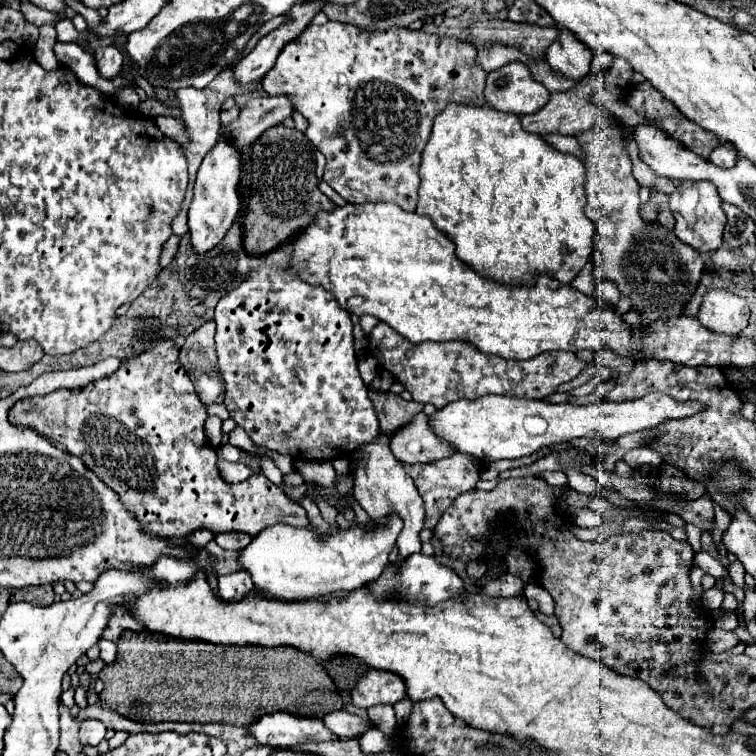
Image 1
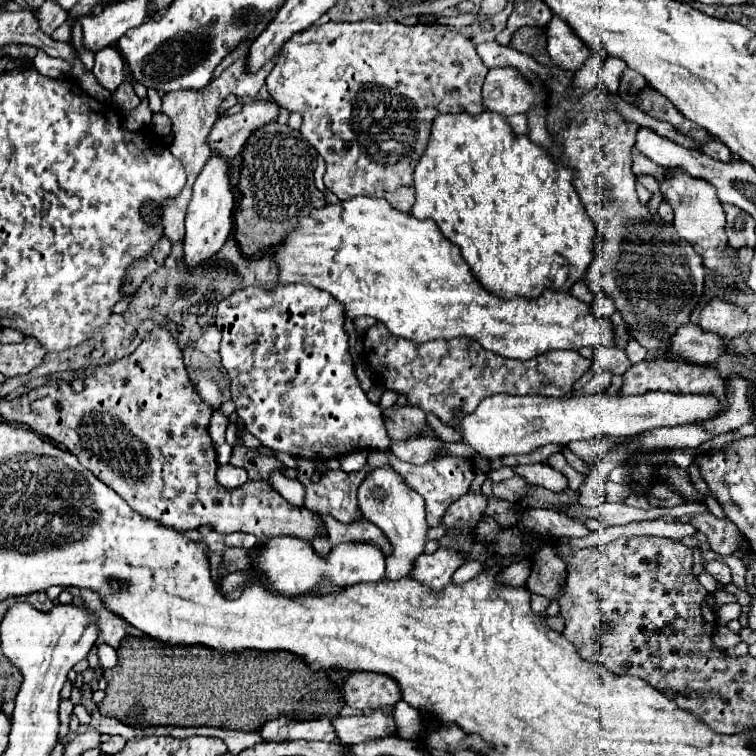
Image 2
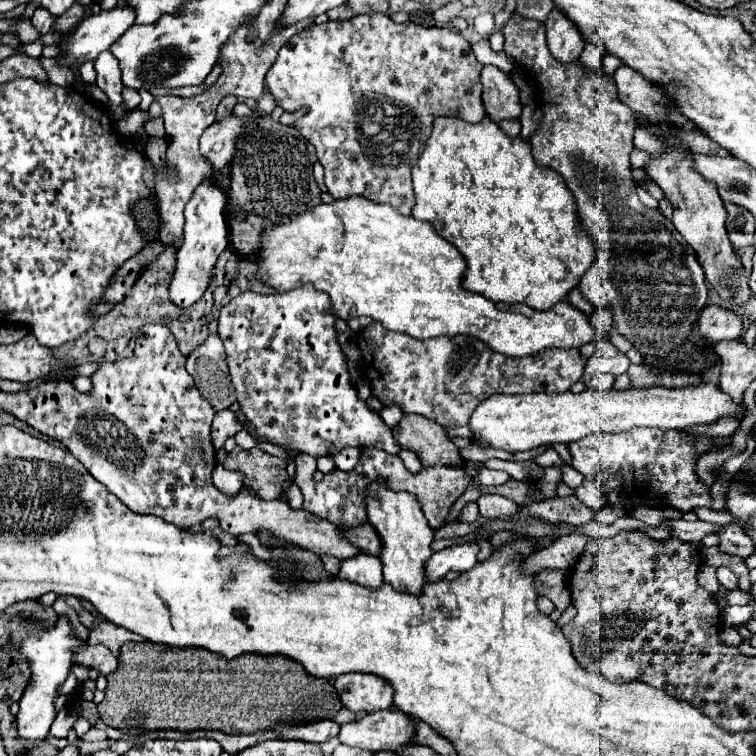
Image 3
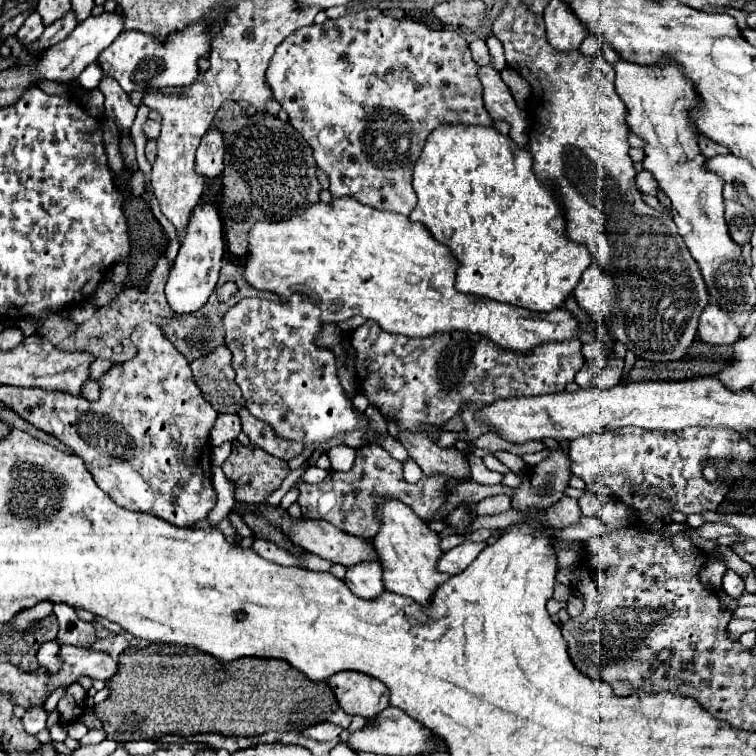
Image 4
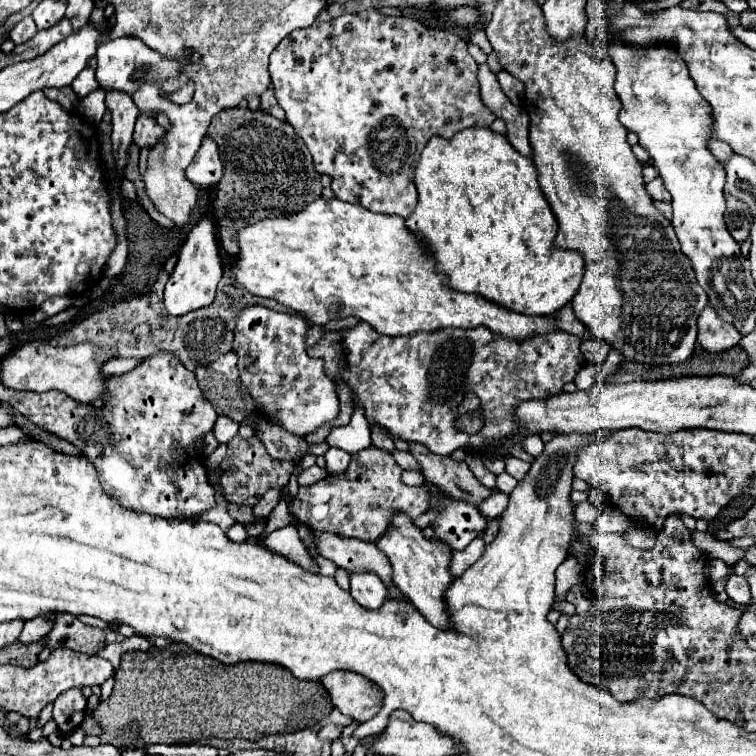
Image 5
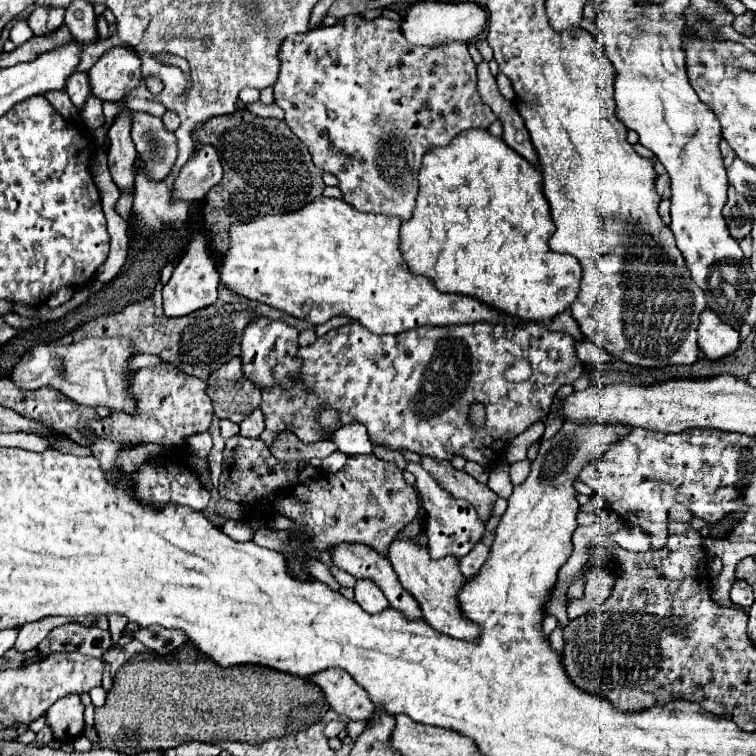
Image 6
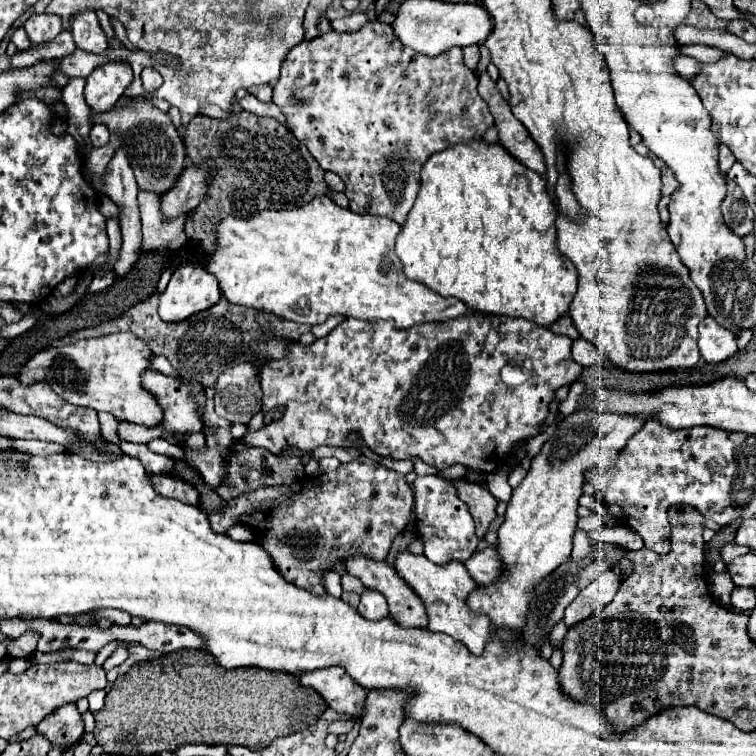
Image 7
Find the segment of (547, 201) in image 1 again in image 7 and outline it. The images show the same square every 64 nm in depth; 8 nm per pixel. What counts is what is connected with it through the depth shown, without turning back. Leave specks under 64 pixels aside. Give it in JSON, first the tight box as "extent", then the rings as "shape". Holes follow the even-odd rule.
{"extent":[396,138,578,326],"shape":[[[478,138],[478,140],[472,140],[470,144],[456,144],[444,152],[432,154],[428,158],[428,162],[422,168],[422,186],[420,186],[418,198],[410,210],[406,224],[402,226],[402,230],[396,238],[396,254],[404,264],[404,276],[406,278],[426,284],[426,288],[430,288],[432,292],[436,292],[444,298],[454,296],[454,298],[466,302],[466,306],[470,310],[480,312],[480,314],[526,318],[538,326],[550,326],[568,312],[568,306],[570,306],[570,302],[576,294],[576,286],[578,286],[576,268],[572,264],[568,264],[568,258],[564,258],[556,248],[556,226],[554,226],[554,222],[556,222],[556,206],[554,206],[552,196],[548,194],[546,178],[532,172],[530,168],[524,168],[524,164],[520,164],[516,158],[508,156],[508,152],[500,144],[490,146],[482,138]]]}

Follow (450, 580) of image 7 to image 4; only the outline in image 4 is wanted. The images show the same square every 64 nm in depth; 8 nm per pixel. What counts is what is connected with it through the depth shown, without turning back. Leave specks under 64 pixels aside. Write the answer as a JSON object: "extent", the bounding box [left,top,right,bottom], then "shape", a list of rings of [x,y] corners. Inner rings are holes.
{"extent":[372,500,451,604],"shape":[[[384,500],[378,508],[378,516],[382,524],[372,542],[380,562],[384,564],[386,590],[408,596],[418,604],[428,604],[428,600],[432,600],[432,592],[436,592],[436,588],[451,577],[436,570],[436,560],[444,554],[440,550],[440,536],[430,532],[428,524],[398,500]]]}

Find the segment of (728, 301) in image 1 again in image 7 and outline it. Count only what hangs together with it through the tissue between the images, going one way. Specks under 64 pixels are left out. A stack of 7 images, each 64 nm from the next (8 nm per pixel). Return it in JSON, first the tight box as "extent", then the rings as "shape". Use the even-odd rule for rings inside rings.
{"extent":[698,316,738,364],"shape":[[[706,316],[698,324],[698,348],[702,358],[710,364],[724,362],[738,350],[736,336],[730,330],[718,326],[718,322],[712,316]]]}

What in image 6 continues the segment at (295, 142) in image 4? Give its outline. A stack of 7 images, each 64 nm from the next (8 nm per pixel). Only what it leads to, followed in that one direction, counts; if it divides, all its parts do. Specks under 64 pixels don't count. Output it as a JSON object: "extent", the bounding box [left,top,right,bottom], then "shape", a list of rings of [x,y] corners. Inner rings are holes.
{"extent":[196,108,324,252],"shape":[[[246,108],[214,116],[196,128],[196,150],[206,144],[216,148],[224,168],[220,184],[206,194],[206,206],[202,208],[202,230],[216,252],[228,250],[230,224],[256,220],[264,214],[300,210],[324,190],[320,168],[314,166],[308,148],[284,120],[258,118]]]}

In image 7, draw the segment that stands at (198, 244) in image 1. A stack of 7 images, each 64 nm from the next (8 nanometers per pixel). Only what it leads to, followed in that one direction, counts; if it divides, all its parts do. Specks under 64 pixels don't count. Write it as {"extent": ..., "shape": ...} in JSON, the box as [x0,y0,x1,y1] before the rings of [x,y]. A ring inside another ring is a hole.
{"extent":[158,266,220,322],"shape":[[[180,266],[174,270],[168,288],[160,294],[158,314],[164,322],[182,322],[212,308],[220,300],[216,278],[200,266]]]}

